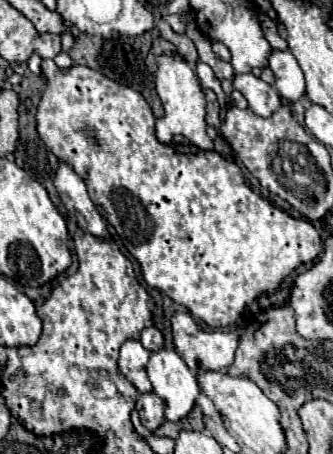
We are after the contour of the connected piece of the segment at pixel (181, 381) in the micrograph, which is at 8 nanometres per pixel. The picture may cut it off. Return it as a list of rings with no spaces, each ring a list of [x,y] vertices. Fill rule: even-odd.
[[[162,347],[150,353],[148,361],[148,379],[154,387],[154,393],[164,401],[168,421],[180,421],[186,417],[196,397],[200,395],[198,379],[192,369],[180,359],[174,347]]]

